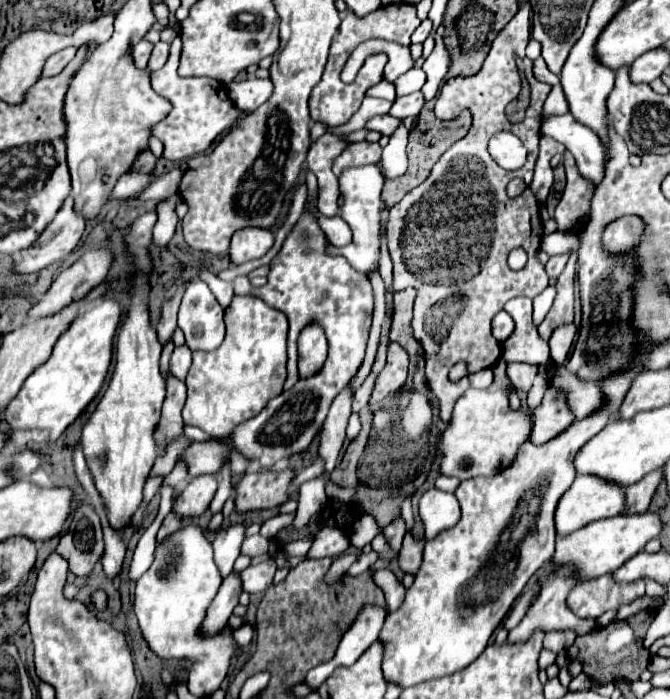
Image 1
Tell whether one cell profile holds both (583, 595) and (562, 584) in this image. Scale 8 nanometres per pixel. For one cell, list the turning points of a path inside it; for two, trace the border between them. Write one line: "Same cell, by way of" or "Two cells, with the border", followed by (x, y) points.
Two cells, with the border (582, 579), (578, 587), (570, 592), (570, 595), (567, 597), (567, 603), (570, 610), (576, 616), (596, 621)

